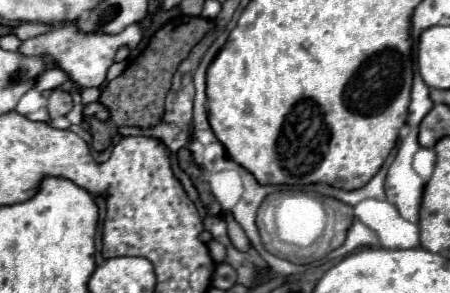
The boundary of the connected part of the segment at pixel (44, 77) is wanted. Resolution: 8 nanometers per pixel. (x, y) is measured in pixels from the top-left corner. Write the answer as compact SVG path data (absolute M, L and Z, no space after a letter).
M47 69L45 73L41 73L39 77L37 77L37 85L35 85L35 89L37 91L47 91L47 89L57 89L57 87L61 87L65 81L69 79L69 75L63 71L63 69Z

